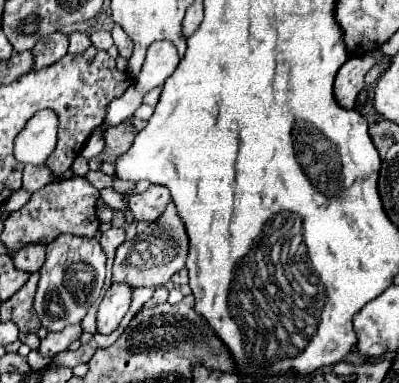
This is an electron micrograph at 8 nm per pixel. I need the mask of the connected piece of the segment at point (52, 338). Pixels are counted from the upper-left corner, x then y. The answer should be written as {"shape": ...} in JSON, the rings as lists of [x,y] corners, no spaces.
{"shape":[[[71,325],[71,327],[65,327],[63,331],[59,333],[47,333],[45,339],[41,339],[41,347],[39,347],[39,353],[43,357],[53,357],[61,351],[65,351],[73,341],[77,341],[81,337],[83,329],[81,325]]]}

